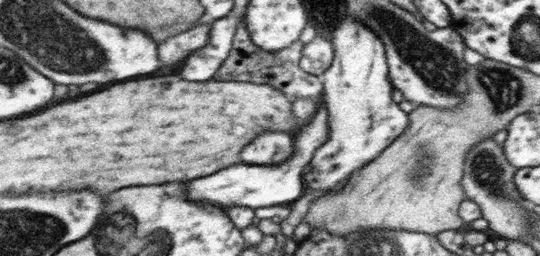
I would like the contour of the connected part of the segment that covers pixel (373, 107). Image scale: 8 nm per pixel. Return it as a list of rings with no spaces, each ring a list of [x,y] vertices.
[[[345,16],[341,24],[333,30],[331,36],[335,58],[331,66],[324,71],[324,92],[322,102],[328,110],[328,120],[330,122],[330,134],[328,142],[321,146],[313,154],[313,160],[308,166],[308,170],[303,174],[303,181],[309,185],[311,190],[325,190],[328,192],[335,188],[341,180],[347,176],[355,174],[363,168],[367,162],[377,158],[383,148],[389,146],[395,140],[407,124],[405,112],[397,108],[391,100],[390,80],[387,80],[387,67],[385,66],[385,56],[383,56],[383,42],[380,37],[368,25],[361,24],[361,20],[353,20],[351,16]]]

